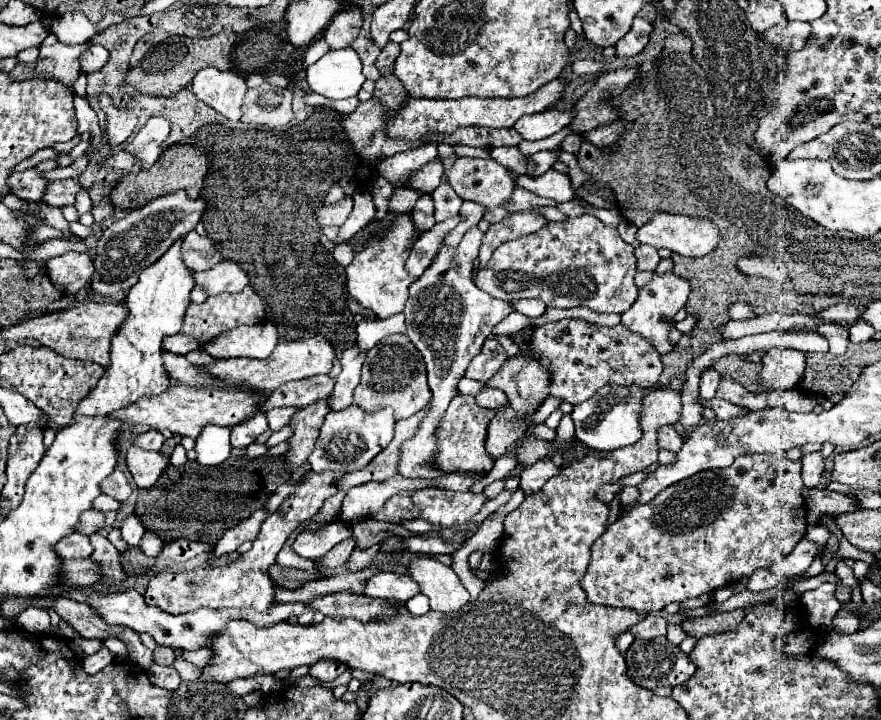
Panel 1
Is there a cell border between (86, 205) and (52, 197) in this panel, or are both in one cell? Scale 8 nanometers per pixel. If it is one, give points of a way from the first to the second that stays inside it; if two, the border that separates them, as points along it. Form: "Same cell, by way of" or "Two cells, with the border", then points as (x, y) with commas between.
Two cells, with the border (74, 206), (76, 202), (76, 196), (82, 189), (82, 187)

